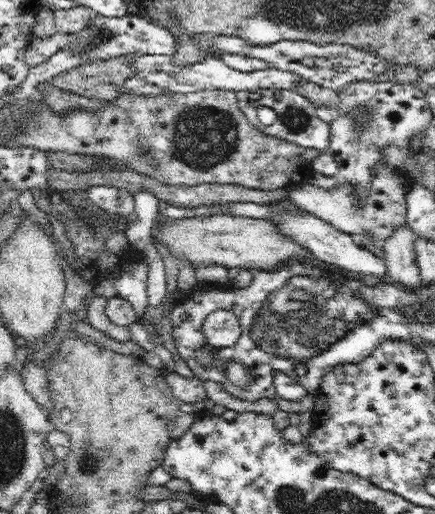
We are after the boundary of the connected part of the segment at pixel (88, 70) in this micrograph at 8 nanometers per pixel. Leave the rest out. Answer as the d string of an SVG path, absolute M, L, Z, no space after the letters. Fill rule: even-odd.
M124 54L112 59L85 62L52 78L51 85L87 98L113 101L124 94L122 86L125 80L136 75L131 64L138 55Z

